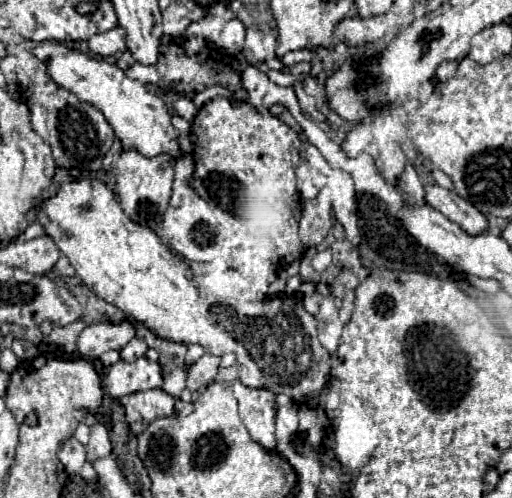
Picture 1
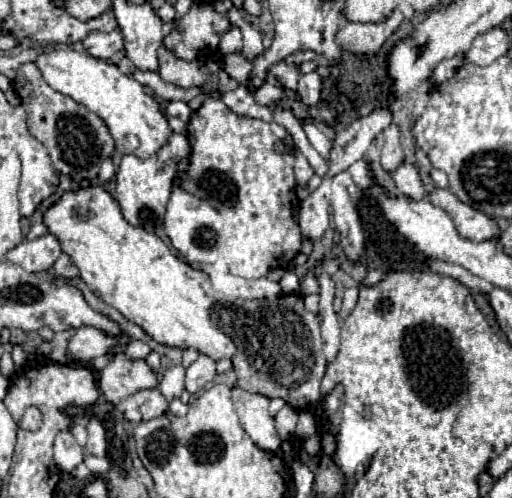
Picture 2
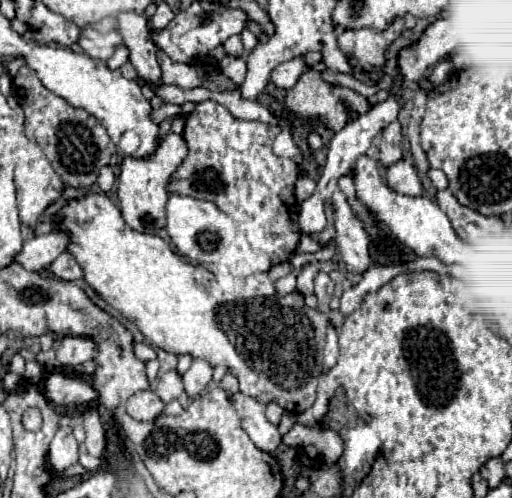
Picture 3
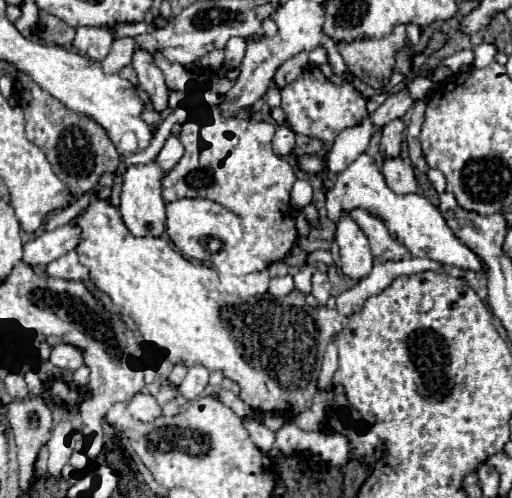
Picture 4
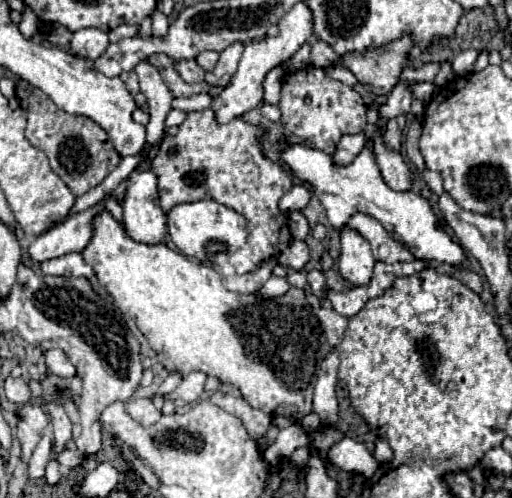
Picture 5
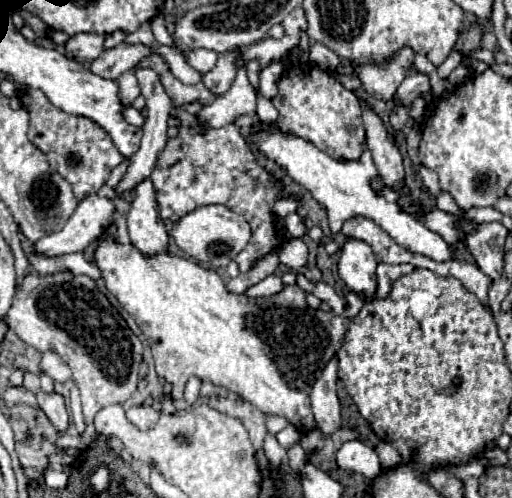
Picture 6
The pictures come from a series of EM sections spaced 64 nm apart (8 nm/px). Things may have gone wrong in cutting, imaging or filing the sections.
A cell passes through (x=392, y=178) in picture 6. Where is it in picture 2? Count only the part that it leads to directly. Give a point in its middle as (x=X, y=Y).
(x=407, y=179)

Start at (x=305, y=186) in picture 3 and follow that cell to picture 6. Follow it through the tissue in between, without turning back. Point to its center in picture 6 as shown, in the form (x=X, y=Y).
(x=282, y=208)

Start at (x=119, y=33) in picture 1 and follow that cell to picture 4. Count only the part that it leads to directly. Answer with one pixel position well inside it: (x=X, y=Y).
(x=95, y=42)

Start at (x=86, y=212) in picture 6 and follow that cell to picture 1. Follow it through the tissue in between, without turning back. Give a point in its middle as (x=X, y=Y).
(x=38, y=256)

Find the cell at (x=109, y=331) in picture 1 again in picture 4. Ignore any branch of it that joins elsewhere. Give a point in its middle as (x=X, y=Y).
(x=67, y=358)

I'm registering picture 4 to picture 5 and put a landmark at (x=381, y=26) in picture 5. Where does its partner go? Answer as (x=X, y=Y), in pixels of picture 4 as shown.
(x=381, y=26)

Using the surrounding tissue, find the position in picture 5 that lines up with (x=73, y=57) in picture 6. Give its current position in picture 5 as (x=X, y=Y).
(x=73, y=57)

